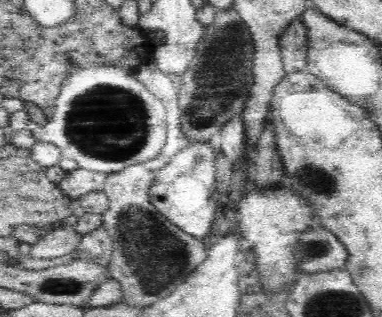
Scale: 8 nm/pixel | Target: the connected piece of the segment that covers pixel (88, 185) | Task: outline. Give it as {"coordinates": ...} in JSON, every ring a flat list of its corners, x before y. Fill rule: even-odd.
{"coordinates":[[85,169,70,171,58,186,69,199,81,199,85,194,104,191,109,173,97,173]]}

